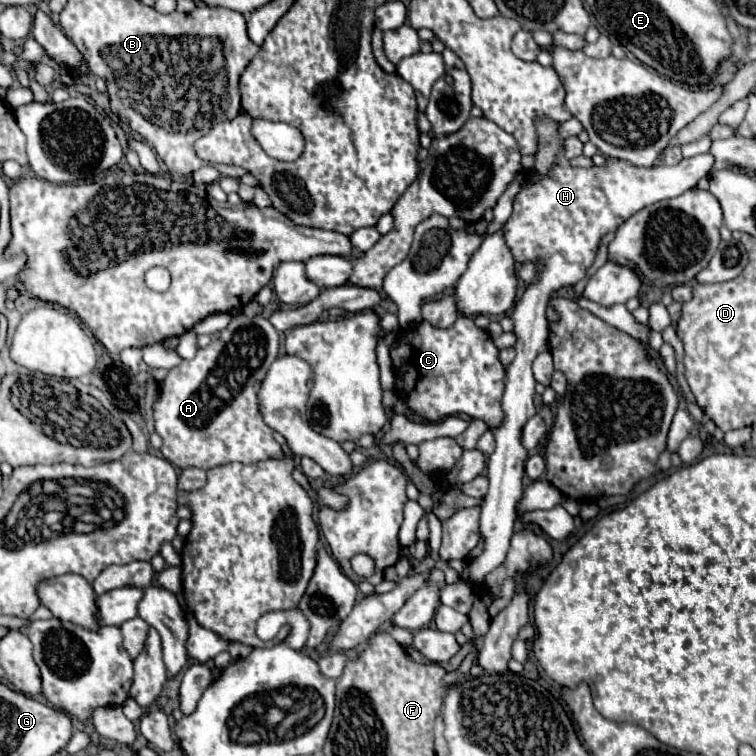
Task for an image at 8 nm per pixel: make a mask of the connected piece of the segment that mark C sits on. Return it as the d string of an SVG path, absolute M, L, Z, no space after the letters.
M459 315L449 329L439 329L423 321L417 327L403 331L399 347L391 349L397 375L395 387L405 391L409 407L429 421L465 413L469 417L485 419L489 427L497 427L503 419L499 401L505 377L505 367L497 353L487 331L479 329L471 317Z

